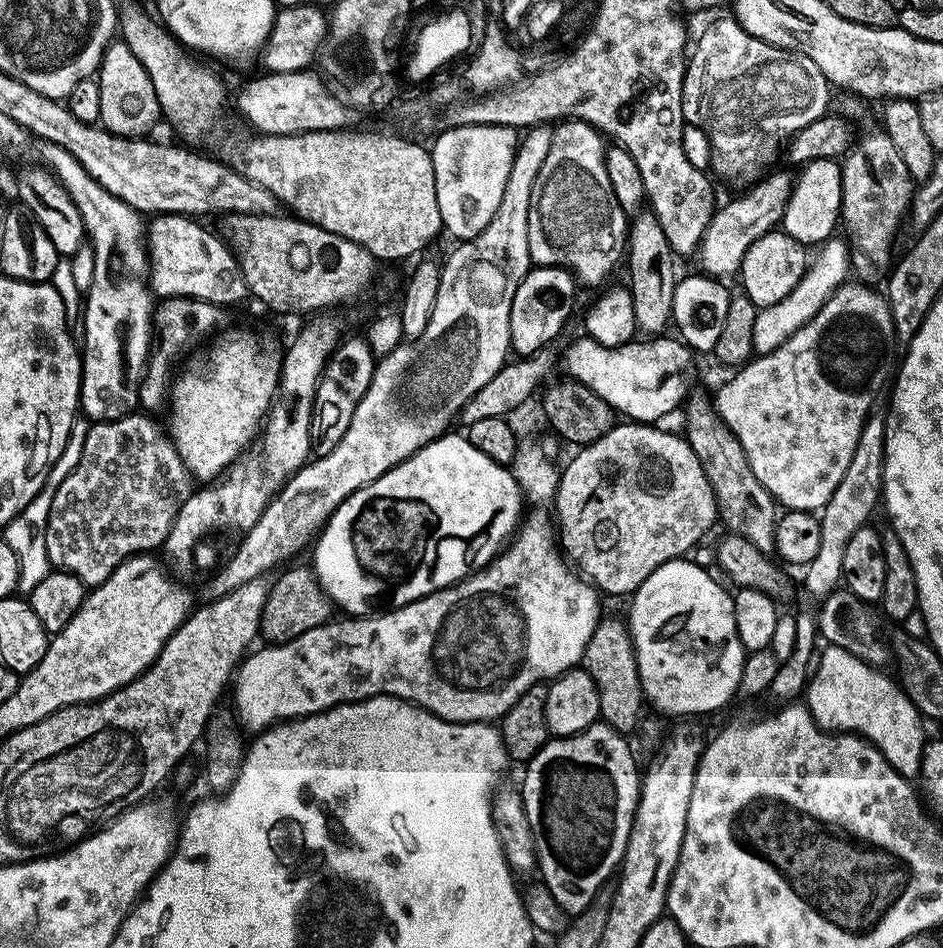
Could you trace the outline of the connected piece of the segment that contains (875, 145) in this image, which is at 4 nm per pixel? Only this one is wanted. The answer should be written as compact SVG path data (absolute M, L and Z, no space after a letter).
M876 126L872 128L864 137L857 139L853 143L850 151L843 157L842 163L840 164L840 173L842 174L842 202L840 203L840 215L843 223L849 224L852 227L852 240L850 239L850 268L853 273L856 272L861 281L869 286L876 286L889 275L890 269L894 264L894 256L892 260L892 243L896 240L896 235L900 232L900 227L906 224L906 217L909 215L912 207L912 193L914 191L914 181L910 170L906 170L906 162L902 162L902 154L898 154L898 146L894 146L894 142L889 138L888 133L884 131L883 127Z

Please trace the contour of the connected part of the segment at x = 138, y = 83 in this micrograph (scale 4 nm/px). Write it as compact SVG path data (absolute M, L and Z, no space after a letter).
M119 38L113 39L104 52L104 61L98 69L98 79L102 90L102 110L99 123L107 132L116 136L144 138L156 123L161 123L162 113L158 94L154 94L154 82L150 82L150 74L146 74L146 66L138 62L134 50L126 46Z

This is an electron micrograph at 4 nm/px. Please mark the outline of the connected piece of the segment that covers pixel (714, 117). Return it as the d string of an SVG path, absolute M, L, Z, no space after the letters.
M735 18L714 21L701 34L694 48L695 44L684 69L684 119L708 135L712 147L711 171L716 171L728 180L736 180L739 176L755 177L763 173L764 164L775 158L776 151L779 148L781 151L782 145L791 140L795 132L810 126L810 122L822 118L829 111L828 79L822 70L818 70L818 66L814 66L814 62L810 62L810 58L754 38Z

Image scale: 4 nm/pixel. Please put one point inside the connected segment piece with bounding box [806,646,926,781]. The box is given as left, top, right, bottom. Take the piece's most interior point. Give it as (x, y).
(846, 696)

